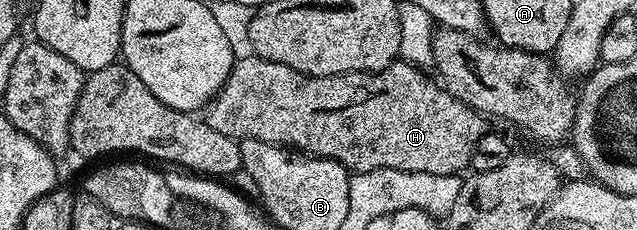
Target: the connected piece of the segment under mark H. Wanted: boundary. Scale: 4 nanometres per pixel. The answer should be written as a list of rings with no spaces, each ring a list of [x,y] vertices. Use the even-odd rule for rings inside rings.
[[[247,53],[247,56],[236,58],[233,69],[229,73],[229,77],[225,81],[225,85],[220,89],[215,95],[215,98],[207,104],[205,108],[205,121],[209,125],[209,129],[217,129],[217,133],[225,133],[225,137],[233,137],[240,141],[244,139],[256,139],[257,141],[265,141],[266,143],[272,143],[278,147],[286,147],[288,149],[294,149],[296,151],[302,151],[305,155],[316,155],[319,159],[332,159],[341,164],[342,167],[346,167],[348,172],[358,173],[360,171],[376,171],[384,167],[385,169],[397,169],[398,171],[416,171],[417,173],[433,173],[434,175],[459,175],[460,173],[466,172],[471,165],[471,154],[473,153],[473,145],[477,145],[477,141],[481,139],[483,135],[488,134],[489,123],[484,116],[480,115],[478,111],[473,110],[469,105],[465,105],[461,101],[457,101],[453,98],[449,92],[443,90],[442,86],[430,74],[427,76],[428,72],[426,70],[420,69],[408,63],[406,61],[396,61],[391,63],[385,69],[380,71],[358,71],[357,73],[349,73],[348,75],[330,75],[329,77],[317,77],[316,75],[306,75],[301,73],[297,69],[293,69],[289,65],[277,65],[277,61],[265,61],[259,58],[258,55],[254,53]]]

